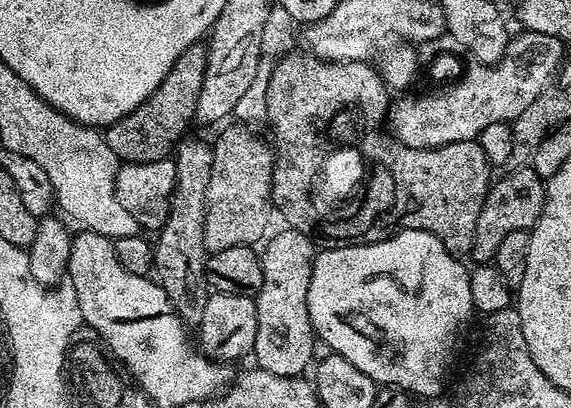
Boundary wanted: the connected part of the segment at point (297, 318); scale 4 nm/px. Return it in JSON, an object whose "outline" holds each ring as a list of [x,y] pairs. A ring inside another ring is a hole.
{"outline":[[[279,231],[273,235],[266,240],[267,248],[261,251],[263,280],[258,295],[254,296],[257,305],[257,341],[253,359],[262,371],[277,373],[281,377],[302,376],[306,372],[303,370],[312,366],[317,342],[317,332],[311,328],[311,305],[307,301],[311,264],[317,254],[317,247],[311,244],[310,237],[303,231]]]}

